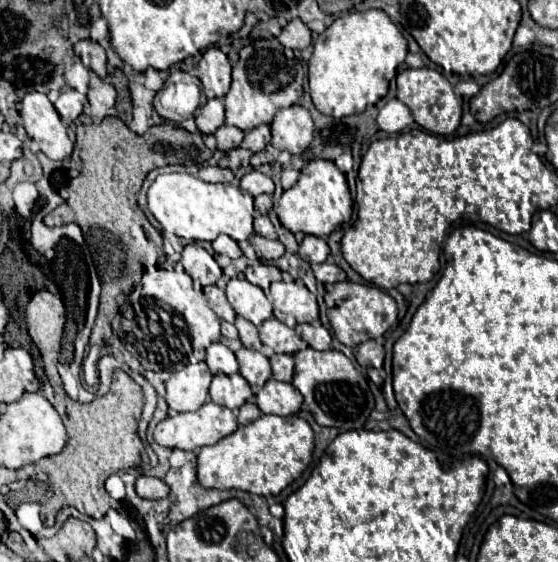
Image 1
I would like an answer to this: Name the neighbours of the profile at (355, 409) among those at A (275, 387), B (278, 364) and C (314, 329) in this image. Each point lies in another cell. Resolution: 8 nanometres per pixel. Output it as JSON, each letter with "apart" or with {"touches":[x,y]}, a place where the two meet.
{"A":{"touches":[299,391]},"B":{"touches":[294,368]},"C":{"touches":[318,349]}}

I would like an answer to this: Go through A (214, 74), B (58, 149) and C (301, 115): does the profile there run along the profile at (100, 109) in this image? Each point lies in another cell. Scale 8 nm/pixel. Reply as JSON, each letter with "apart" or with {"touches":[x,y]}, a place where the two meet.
{"A":"apart","B":"apart","C":"apart"}

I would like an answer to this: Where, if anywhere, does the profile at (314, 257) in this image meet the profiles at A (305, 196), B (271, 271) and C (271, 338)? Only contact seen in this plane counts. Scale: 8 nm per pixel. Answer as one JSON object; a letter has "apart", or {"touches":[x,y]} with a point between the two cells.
{"A":{"touches":[316,235]},"B":"apart","C":"apart"}

